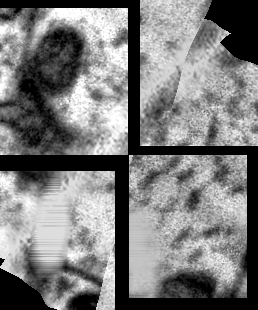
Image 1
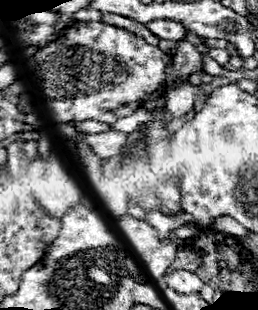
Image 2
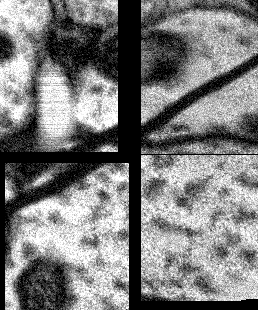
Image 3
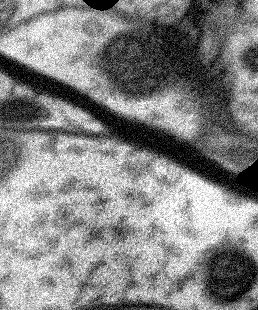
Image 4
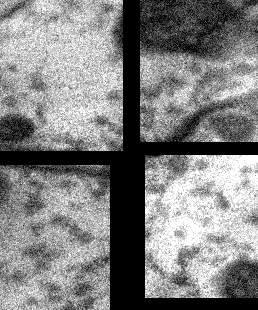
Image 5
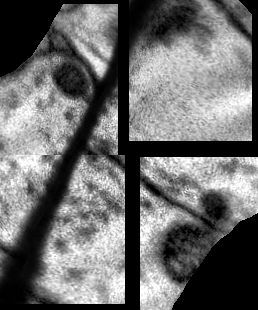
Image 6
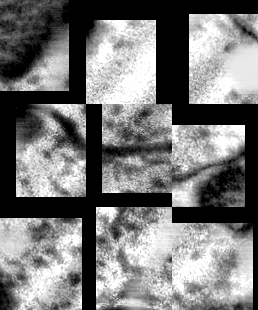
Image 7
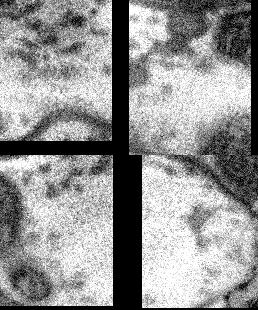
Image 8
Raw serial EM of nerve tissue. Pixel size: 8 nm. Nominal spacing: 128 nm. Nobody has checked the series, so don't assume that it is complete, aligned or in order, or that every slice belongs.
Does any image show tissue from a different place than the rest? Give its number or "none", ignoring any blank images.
2

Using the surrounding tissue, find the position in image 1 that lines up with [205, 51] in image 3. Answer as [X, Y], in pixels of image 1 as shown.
[70, 28]

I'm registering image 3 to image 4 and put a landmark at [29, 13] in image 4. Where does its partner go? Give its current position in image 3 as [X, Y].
[238, 6]

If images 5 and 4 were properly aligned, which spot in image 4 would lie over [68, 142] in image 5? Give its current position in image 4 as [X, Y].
[83, 125]

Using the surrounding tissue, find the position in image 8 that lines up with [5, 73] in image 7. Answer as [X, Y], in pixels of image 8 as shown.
[0, 186]

